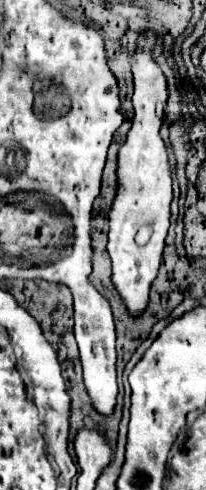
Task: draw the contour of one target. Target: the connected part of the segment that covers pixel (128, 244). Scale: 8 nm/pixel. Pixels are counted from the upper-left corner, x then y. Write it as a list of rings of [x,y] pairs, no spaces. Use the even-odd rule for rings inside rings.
[[[153,32],[141,34],[137,42],[137,52],[133,56],[133,80],[135,80],[135,94],[133,94],[133,108],[135,118],[133,126],[127,134],[127,142],[119,150],[119,190],[109,212],[109,244],[107,252],[113,262],[113,286],[119,292],[129,316],[137,318],[147,310],[149,304],[149,290],[153,280],[159,272],[161,252],[165,248],[165,236],[169,228],[169,204],[173,200],[171,194],[171,176],[169,176],[169,162],[167,150],[159,136],[159,128],[163,124],[163,114],[167,106],[167,80],[161,68],[151,58],[151,46],[155,42]],[[143,226],[151,226],[153,234],[147,246],[139,246],[135,242],[137,232]]]

